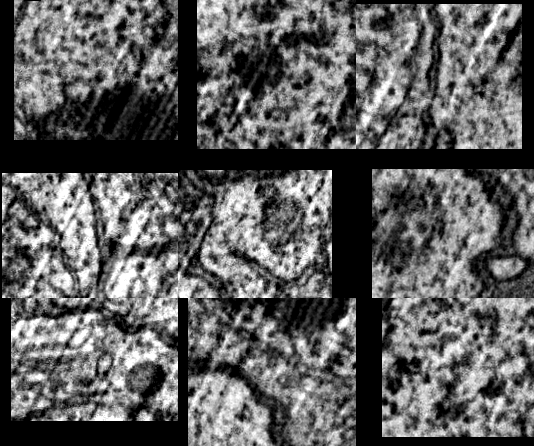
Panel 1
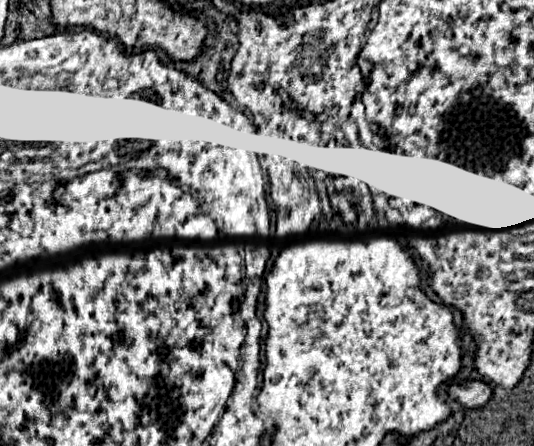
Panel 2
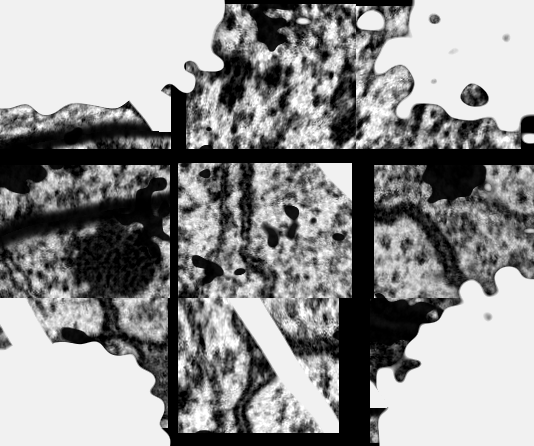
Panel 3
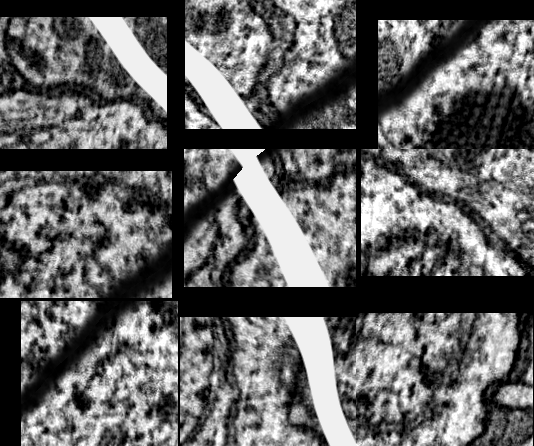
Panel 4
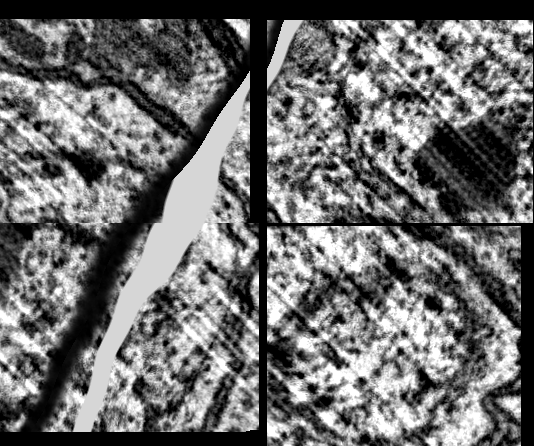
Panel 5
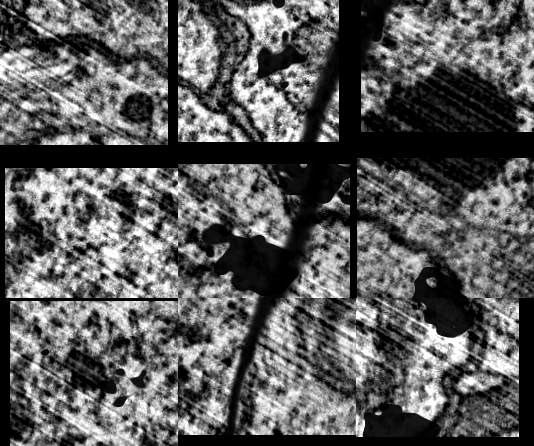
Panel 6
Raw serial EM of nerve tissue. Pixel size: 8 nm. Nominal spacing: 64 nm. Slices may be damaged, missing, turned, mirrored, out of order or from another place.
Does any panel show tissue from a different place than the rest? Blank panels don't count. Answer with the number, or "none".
none

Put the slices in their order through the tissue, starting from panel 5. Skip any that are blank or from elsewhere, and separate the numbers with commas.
5, 4, 6, 1, 2, 3

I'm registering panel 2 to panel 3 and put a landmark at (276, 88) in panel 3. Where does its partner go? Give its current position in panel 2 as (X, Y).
(96, 391)

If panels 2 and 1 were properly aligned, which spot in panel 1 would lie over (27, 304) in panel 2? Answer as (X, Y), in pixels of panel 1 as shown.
(230, 19)

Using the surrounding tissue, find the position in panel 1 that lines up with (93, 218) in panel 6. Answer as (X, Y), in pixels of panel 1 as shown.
(456, 334)

